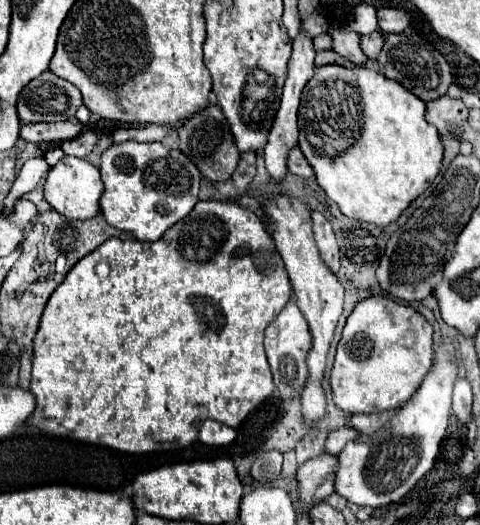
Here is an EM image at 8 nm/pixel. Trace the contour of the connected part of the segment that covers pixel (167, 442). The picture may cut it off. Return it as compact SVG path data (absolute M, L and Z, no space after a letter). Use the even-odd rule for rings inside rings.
M199 201L195 211L191 211L187 219L175 223L175 227L171 227L171 231L165 231L165 235L155 243L141 243L137 239L127 239L127 241L107 239L107 243L99 245L95 251L91 251L91 255L85 255L67 273L65 281L55 289L55 293L51 295L43 311L43 319L39 323L39 331L33 343L31 391L35 393L37 407L35 413L31 415L31 423L55 435L101 443L125 453L173 451L173 449L187 447L199 435L199 419L215 419L229 427L237 427L259 403L263 403L275 391L271 369L263 349L263 331L275 319L275 315L279 315L279 311L285 307L289 297L291 297L291 283L283 259L275 251L269 231L265 229L257 213L241 207L235 201ZM101 261L109 265L107 277L99 277L95 273L95 267ZM75 357L83 357L85 369L77 371L73 367Z

